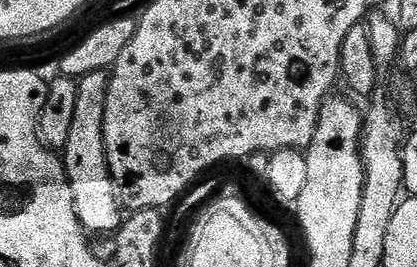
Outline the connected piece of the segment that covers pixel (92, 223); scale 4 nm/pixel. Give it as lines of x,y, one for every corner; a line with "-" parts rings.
108,71
89,72
77,81
77,105
73,116
69,141
61,151
63,167
67,173
67,183
73,192
73,204
77,220
84,230
95,234
111,234
118,231
125,221
125,211
119,205
115,185
109,172
105,152
105,104
109,96
111,79

